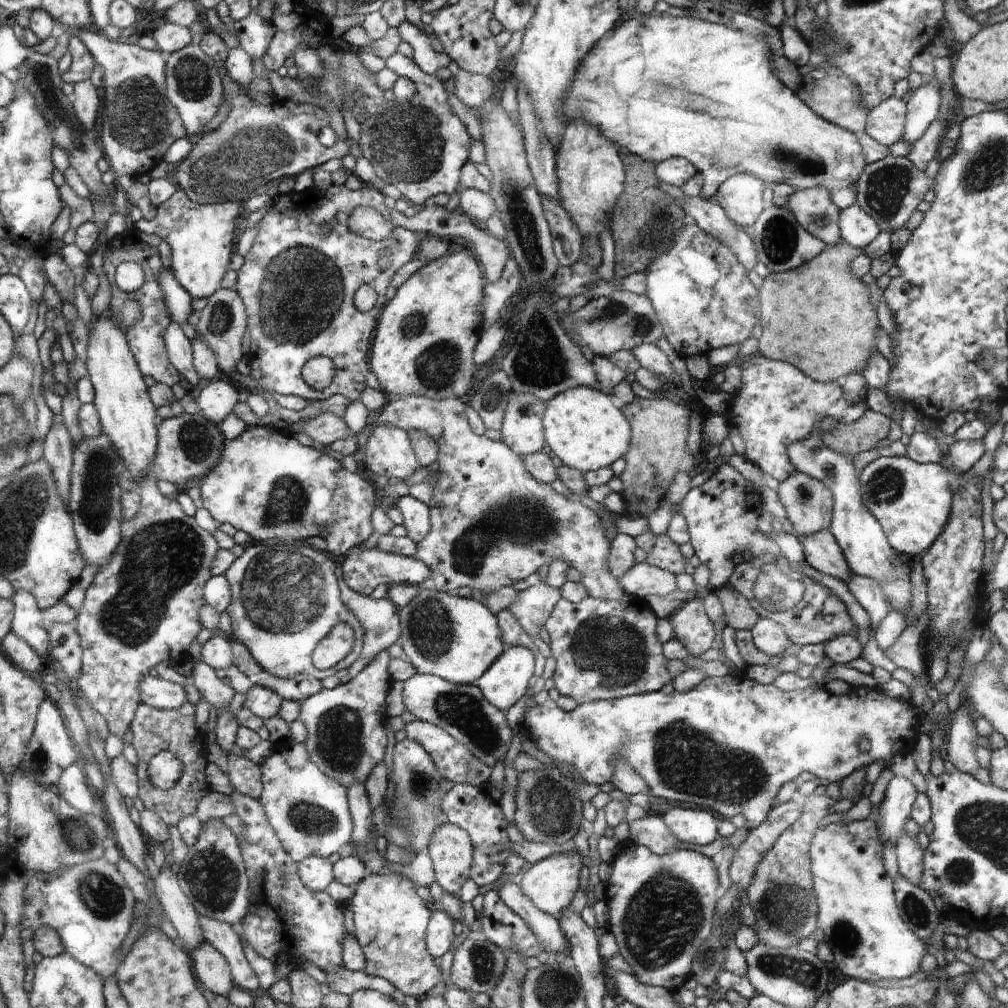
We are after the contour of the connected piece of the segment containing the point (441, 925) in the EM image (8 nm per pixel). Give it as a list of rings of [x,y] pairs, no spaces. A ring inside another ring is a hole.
[[[436,908],[432,913],[431,924],[428,925],[427,945],[431,955],[440,958],[446,954],[454,940],[454,920],[446,911]]]

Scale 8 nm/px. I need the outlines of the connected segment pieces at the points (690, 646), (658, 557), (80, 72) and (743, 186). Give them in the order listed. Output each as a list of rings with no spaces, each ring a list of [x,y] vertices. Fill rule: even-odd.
[[[703,593],[692,596],[668,617],[674,638],[684,644],[690,656],[700,656],[714,642],[714,624],[704,610]]]
[[[667,534],[657,535],[656,544],[647,553],[646,563],[668,570],[670,574],[683,573],[687,559],[682,556],[677,545]]]
[[[73,35],[68,50],[72,55],[73,62],[69,70],[63,74],[65,82],[78,84],[82,80],[92,78],[94,70],[98,68],[98,61],[94,58],[90,47],[86,46],[86,42],[80,36]]]
[[[736,173],[715,194],[728,218],[739,227],[751,227],[762,214],[762,182],[748,173]]]

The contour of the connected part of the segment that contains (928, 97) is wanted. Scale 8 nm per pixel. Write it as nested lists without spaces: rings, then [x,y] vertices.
[[[934,76],[918,87],[906,103],[906,120],[901,140],[911,145],[918,142],[940,112],[940,102],[940,82]]]

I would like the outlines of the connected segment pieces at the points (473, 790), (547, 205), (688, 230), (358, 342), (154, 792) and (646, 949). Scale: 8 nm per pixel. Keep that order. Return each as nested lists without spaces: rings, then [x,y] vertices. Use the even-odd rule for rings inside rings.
[[[488,780],[480,786],[455,784],[445,794],[442,802],[446,821],[460,826],[462,830],[468,832],[470,842],[474,844],[471,878],[479,887],[496,882],[502,876],[502,872],[506,870],[507,861],[512,857],[512,854],[515,854],[513,842],[508,840],[508,822],[502,814],[500,798],[502,798],[502,792]]]
[[[544,196],[541,201],[553,236],[553,251],[559,266],[572,266],[574,262],[581,260],[583,236],[574,226],[574,222],[570,222],[570,216],[566,214],[560,201],[554,202]]]
[[[690,222],[688,226],[682,226],[678,230],[672,248],[656,258],[652,268],[645,271],[647,286],[645,295],[652,302],[652,308],[664,330],[663,335],[681,357],[708,355],[708,352],[714,348],[738,346],[742,342],[750,344],[748,336],[758,322],[760,304],[756,298],[758,292],[746,276],[746,269],[730,248],[718,242],[712,234],[702,230],[700,226]]]
[[[332,183],[330,188],[326,188],[326,190],[320,190],[319,188],[314,188],[310,190],[306,190],[306,192],[302,192],[300,194],[295,194],[294,191],[290,191],[289,193],[278,193],[272,198],[272,203],[268,212],[264,215],[263,219],[259,222],[260,230],[258,230],[258,236],[256,236],[256,240],[254,240],[254,244],[250,247],[247,256],[245,257],[245,264],[239,270],[240,278],[237,286],[237,290],[240,291],[240,294],[243,295],[244,302],[247,303],[247,311],[248,311],[248,341],[249,341],[249,350],[247,352],[247,359],[250,362],[250,375],[267,393],[267,395],[275,395],[278,396],[282,394],[283,396],[288,396],[288,394],[294,394],[294,396],[300,396],[300,398],[304,398],[306,401],[323,401],[331,396],[338,395],[346,396],[348,400],[358,400],[358,396],[360,396],[360,392],[366,388],[366,384],[364,384],[364,376],[368,376],[368,346],[372,346],[372,334],[374,334],[374,326],[376,326],[376,320],[378,320],[378,316],[380,316],[380,310],[382,310],[382,305],[386,302],[386,298],[384,298],[384,292],[386,292],[386,288],[390,286],[390,280],[392,280],[392,276],[398,272],[398,270],[402,269],[404,264],[410,262],[412,260],[412,254],[416,252],[416,248],[418,248],[418,242],[420,242],[420,238],[414,234],[414,232],[410,232],[408,228],[402,227],[393,227],[392,232],[390,232],[390,238],[386,238],[386,240],[381,241],[373,241],[363,236],[358,236],[358,234],[354,234],[350,228],[348,228],[348,218],[350,218],[350,214],[354,208],[358,206],[364,206],[368,208],[374,208],[376,212],[379,212],[384,216],[384,218],[390,218],[389,208],[384,205],[384,195],[382,192],[377,191],[373,186],[369,184],[364,184],[361,189],[358,190],[349,190],[345,185],[335,185]],[[321,225],[330,225],[331,229],[324,233],[322,231]],[[380,252],[386,252],[388,256],[390,256],[390,264],[386,266],[386,268],[380,268],[378,266],[378,256],[380,256]],[[362,285],[371,286],[376,292],[378,300],[376,304],[374,304],[374,308],[370,310],[370,312],[360,312],[354,306],[354,294],[358,288]],[[317,356],[325,356],[330,358],[332,362],[335,364],[336,368],[336,376],[334,380],[332,380],[332,384],[325,388],[324,390],[314,390],[314,388],[310,388],[304,379],[301,377],[301,369],[303,366],[310,360],[310,358],[314,358]]]
[[[143,702],[138,709],[131,729],[133,731],[132,743],[139,757],[138,774],[140,776],[140,786],[142,787],[139,798],[146,808],[158,812],[169,825],[178,827],[180,821],[183,821],[188,815],[196,815],[199,804],[214,791],[208,780],[207,772],[210,766],[208,756],[211,745],[206,734],[198,729],[196,704],[188,702],[178,710],[164,710]],[[166,750],[174,752],[186,764],[186,772],[184,772],[180,784],[172,790],[164,790],[156,786],[152,782],[149,771],[150,762],[158,754]]]
[[[621,844],[617,849],[616,857],[612,865],[612,875],[610,880],[606,882],[605,887],[605,902],[606,906],[610,908],[610,918],[608,918],[607,930],[614,934],[614,940],[616,940],[619,948],[619,953],[633,970],[633,975],[636,977],[638,982],[647,984],[648,986],[664,987],[669,991],[673,992],[686,982],[688,974],[690,974],[690,964],[696,956],[696,950],[708,940],[710,936],[710,920],[714,915],[714,904],[716,904],[716,894],[714,890],[718,888],[718,874],[716,874],[716,864],[712,864],[713,860],[708,860],[707,856],[700,854],[699,852],[692,850],[672,850],[663,855],[657,855],[655,852],[648,850],[648,847],[640,846],[625,846]]]

